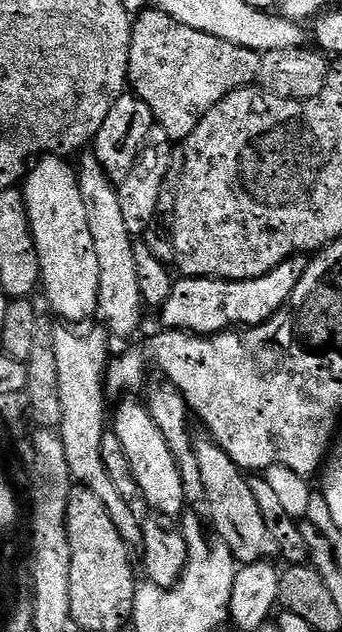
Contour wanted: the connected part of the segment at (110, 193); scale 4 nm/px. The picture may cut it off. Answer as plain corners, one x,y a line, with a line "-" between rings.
89,151
81,159
81,165
76,166
77,182
83,195
83,207
87,207
87,227
91,227
95,255
99,259
97,317
114,338
133,337
141,325
141,309
146,308
139,291
139,271
135,268
135,237
127,231
127,223
123,220
123,211
119,208
118,186
103,171
97,154

